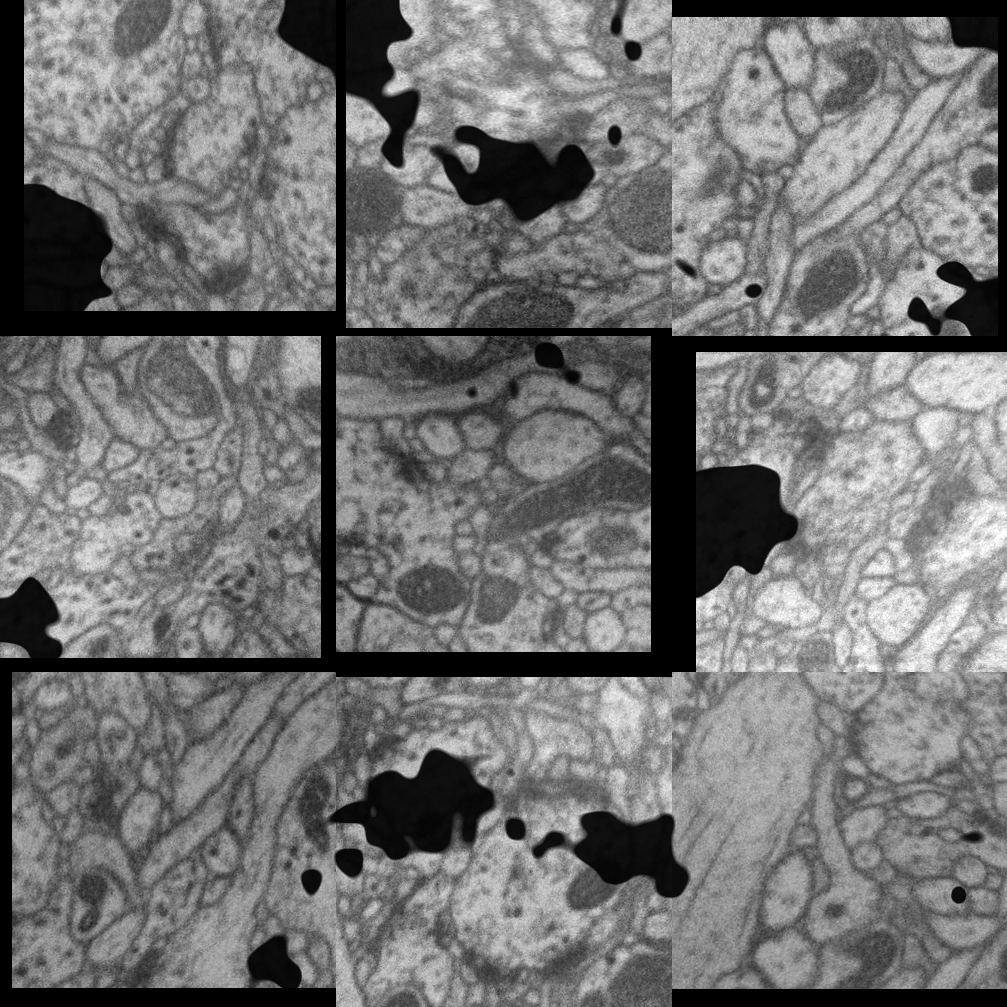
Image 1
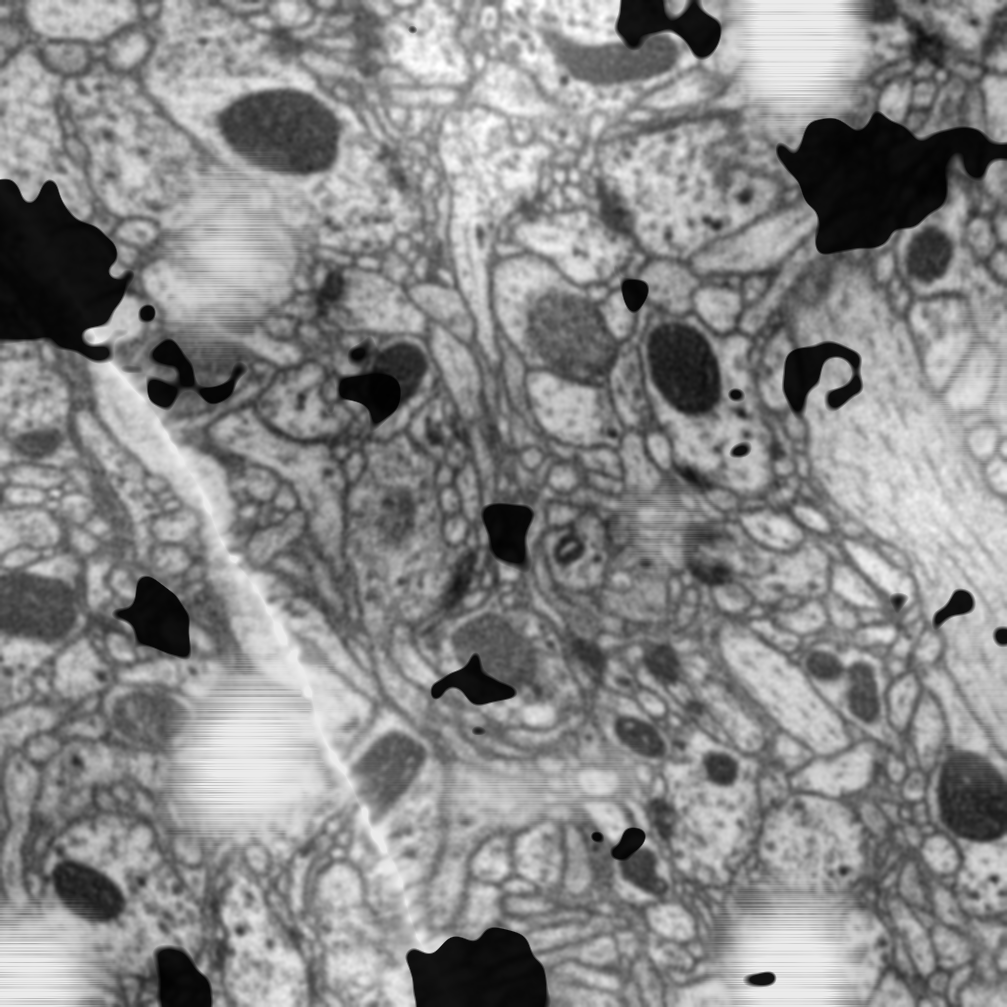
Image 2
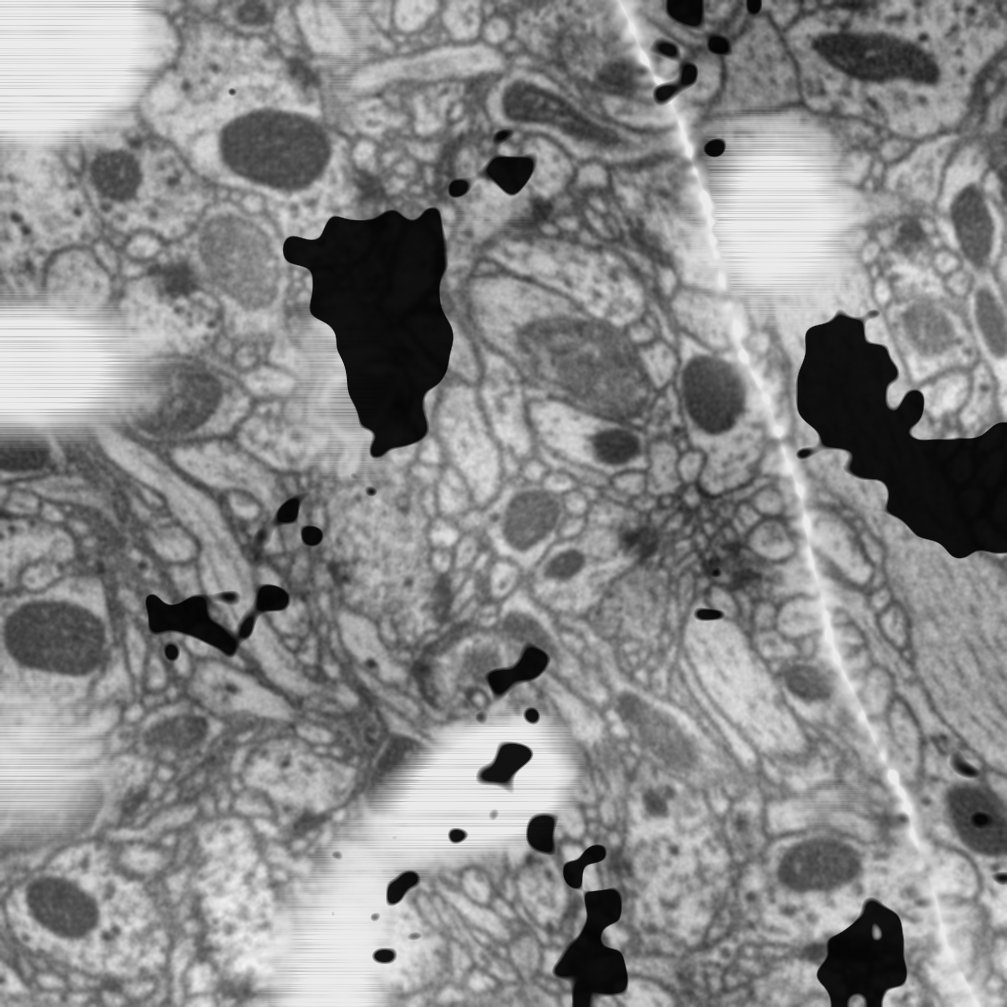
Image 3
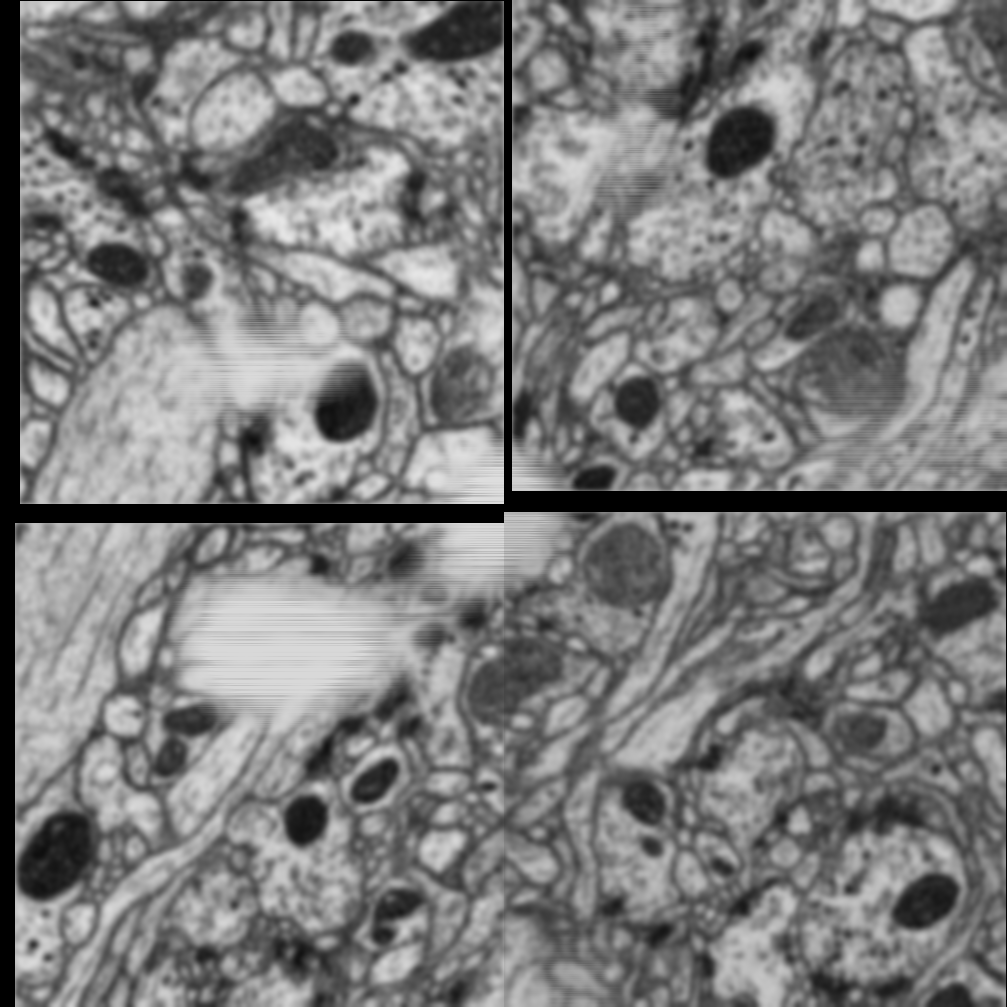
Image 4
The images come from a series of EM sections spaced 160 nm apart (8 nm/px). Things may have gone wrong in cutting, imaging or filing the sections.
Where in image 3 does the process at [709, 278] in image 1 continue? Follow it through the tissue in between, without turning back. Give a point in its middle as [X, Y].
[954, 874]

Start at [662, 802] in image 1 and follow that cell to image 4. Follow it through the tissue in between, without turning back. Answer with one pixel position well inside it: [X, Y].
[986, 745]

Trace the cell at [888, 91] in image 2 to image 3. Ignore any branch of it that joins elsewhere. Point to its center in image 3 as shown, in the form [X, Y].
[857, 164]

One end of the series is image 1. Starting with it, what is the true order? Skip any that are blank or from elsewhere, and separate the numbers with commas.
1, 4, 2, 3

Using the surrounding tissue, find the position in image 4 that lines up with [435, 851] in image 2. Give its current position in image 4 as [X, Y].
[594, 859]

